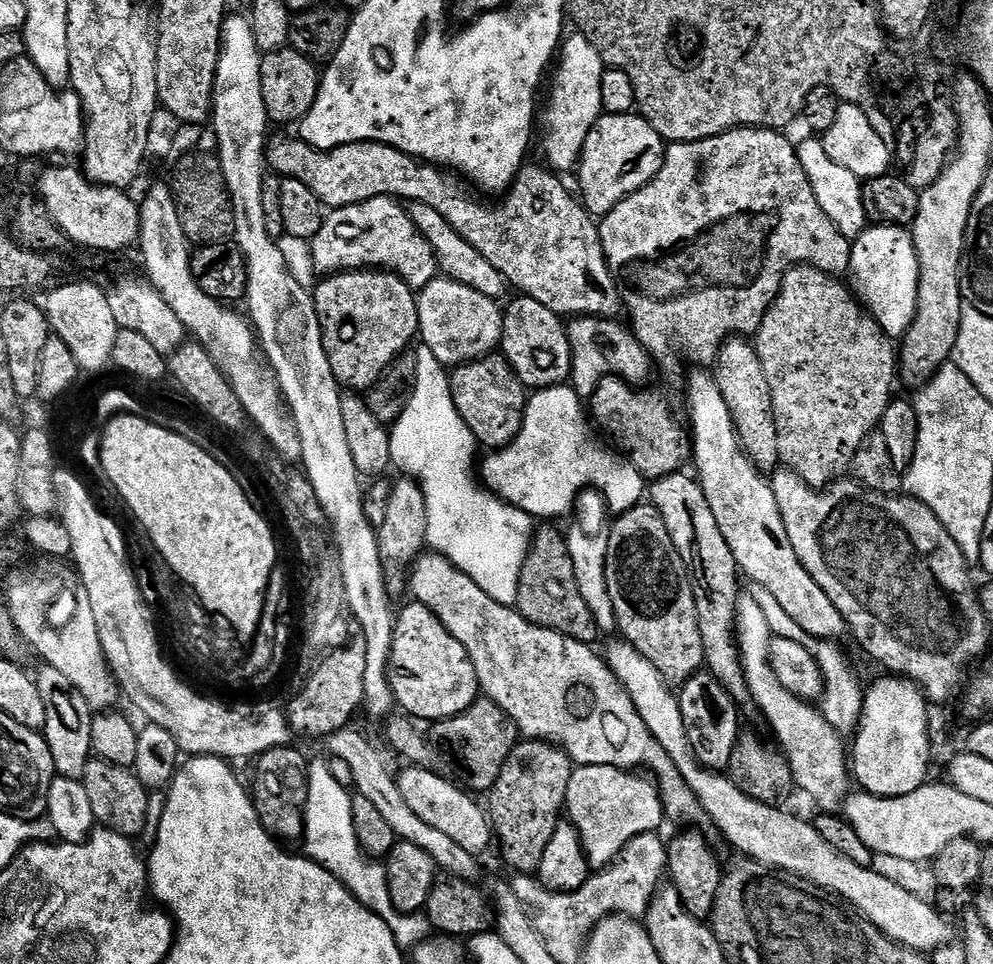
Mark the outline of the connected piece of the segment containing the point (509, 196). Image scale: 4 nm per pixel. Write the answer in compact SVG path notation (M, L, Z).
M293 138L282 141L276 152L271 152L267 153L266 160L273 173L306 182L306 186L310 186L329 209L345 208L383 196L399 198L412 204L434 206L434 210L438 210L454 230L505 277L513 289L521 288L520 292L525 297L537 299L550 310L568 318L616 318L621 315L619 312L622 312L622 288L614 275L613 265L608 263L608 256L604 253L604 237L600 235L599 223L577 197L576 201L568 193L567 186L559 180L561 177L547 167L522 168L506 195L497 199L500 200L497 204L487 204L486 201L479 200L484 198L478 195L475 187L466 183L463 175L439 164L419 160L417 156L406 154L389 144L379 144L373 140L347 144L324 152L321 148L311 148L304 140Z

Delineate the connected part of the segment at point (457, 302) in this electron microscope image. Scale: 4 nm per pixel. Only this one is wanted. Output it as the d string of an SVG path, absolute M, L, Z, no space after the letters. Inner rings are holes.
M449 278L431 280L418 292L418 314L420 315L418 336L421 341L424 339L423 347L431 350L440 364L445 366L468 364L472 360L483 360L484 357L493 355L501 347L501 340L504 337L505 313L496 304L499 303L493 297L482 294L460 280Z

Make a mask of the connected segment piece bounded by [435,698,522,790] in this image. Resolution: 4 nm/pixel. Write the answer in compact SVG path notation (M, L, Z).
M491 698L477 699L461 716L441 720L435 728L437 734L444 739L449 754L464 767L469 782L484 790L490 790L498 782L510 754L522 736L506 710L502 710L502 706L498 706Z

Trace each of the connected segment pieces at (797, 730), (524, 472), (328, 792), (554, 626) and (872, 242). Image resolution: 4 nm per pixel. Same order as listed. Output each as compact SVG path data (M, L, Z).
M771 627L745 630L740 644L745 685L755 704L761 708L769 724L774 726L778 741L791 766L797 789L806 792L823 813L839 813L847 803L852 789L850 754L845 737L830 724L824 713L784 686L771 660L774 636Z
M541 388L531 393L524 414L524 429L516 441L488 454L485 460L483 457L483 483L501 499L534 518L541 516L544 522L551 521L548 520L551 516L564 516L568 511L569 515L581 493L589 490L603 494L613 513L630 512L641 503L646 478L615 447L607 448L603 439L575 388Z
M320 760L310 764L308 781L308 807L303 839L308 840L307 855L317 864L324 865L340 877L353 896L361 900L372 912L377 912L393 930L400 930L406 920L405 913L396 907L392 897L388 869L383 863L362 854L356 833L356 812L352 808L352 796L340 785L340 780Z
M544 526L535 535L524 573L520 576L518 610L530 622L581 640L583 644L595 645L600 636L601 621L586 602L575 576L575 562L571 560L565 533Z
M880 222L877 228L874 226L868 226L860 236L857 236L852 245L852 267L850 269L851 287L854 289L855 295L858 297L861 304L864 305L867 311L871 312L872 316L878 323L880 328L893 338L902 338L910 330L912 323L916 321L916 307L920 302L920 255L916 252L916 243L912 240L911 231L907 227L897 226L893 223Z

